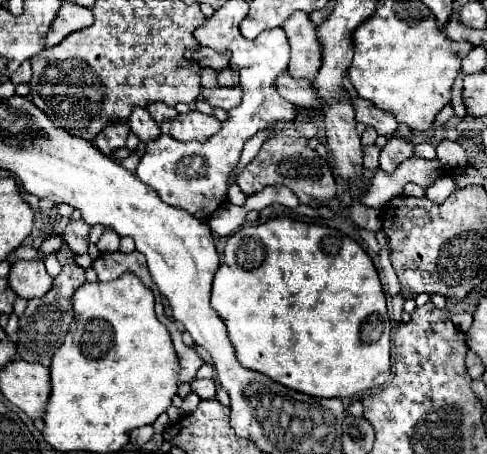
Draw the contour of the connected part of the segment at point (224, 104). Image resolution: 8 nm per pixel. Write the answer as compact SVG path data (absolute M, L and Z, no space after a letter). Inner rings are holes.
M215 86L215 88L201 88L201 96L217 108L231 110L241 102L241 90L239 88L225 88L225 86Z

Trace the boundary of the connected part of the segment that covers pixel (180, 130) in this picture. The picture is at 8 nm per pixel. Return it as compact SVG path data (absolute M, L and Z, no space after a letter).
M191 110L185 116L179 114L173 120L161 122L159 128L161 128L163 134L169 134L175 140L181 140L181 142L189 142L189 140L205 142L209 136L213 136L221 130L221 122L215 116Z

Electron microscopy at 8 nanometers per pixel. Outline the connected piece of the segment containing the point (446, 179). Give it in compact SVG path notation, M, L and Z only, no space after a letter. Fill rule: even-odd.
M445 172L443 176L439 176L439 178L427 188L425 196L427 196L429 200L433 200L433 202L443 202L453 190L455 190L455 182L453 182L451 174Z

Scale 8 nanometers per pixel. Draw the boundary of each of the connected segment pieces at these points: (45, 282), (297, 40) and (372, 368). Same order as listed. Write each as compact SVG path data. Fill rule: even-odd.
M17 260L9 270L9 286L21 298L37 298L51 290L53 278L47 274L41 260Z
M295 12L281 28L285 30L291 44L289 74L295 78L313 80L321 68L321 44L309 14Z
M271 218L265 224L257 224L257 226L251 224L251 226L239 228L227 240L223 264L217 270L215 280L213 280L211 304L213 304L213 310L221 316L221 320L227 326L229 342L235 348L235 356L237 356L239 364L249 370L257 370L257 372L273 378L275 382L289 386L293 390L299 390L299 392L305 392L305 394L317 396L317 398L351 398L363 390L385 384L391 375L391 324L379 276L377 276L375 266L373 266L371 258L367 256L367 252L355 240L351 240L349 236L345 236L343 232L339 232L335 228L305 224L305 222L291 220L291 218Z

